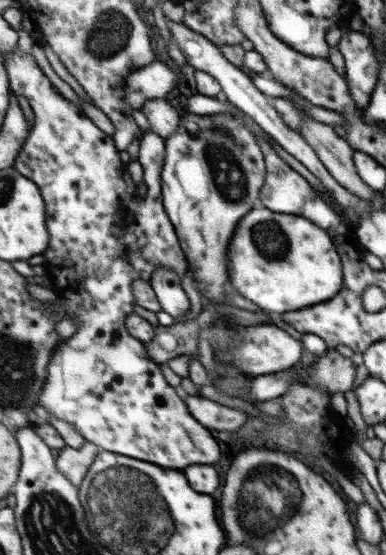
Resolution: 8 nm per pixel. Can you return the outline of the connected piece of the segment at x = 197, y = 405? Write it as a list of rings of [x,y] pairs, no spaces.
[[[189,395],[185,399],[185,403],[190,414],[202,426],[211,429],[213,433],[219,431],[236,432],[238,428],[247,423],[249,416],[251,416],[244,410],[236,410],[220,405],[220,403],[203,398],[202,396]]]

